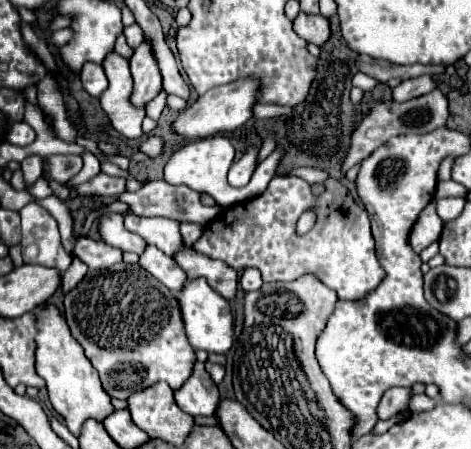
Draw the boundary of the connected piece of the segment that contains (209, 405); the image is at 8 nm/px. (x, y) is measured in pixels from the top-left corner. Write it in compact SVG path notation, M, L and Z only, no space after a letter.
M202 361L194 363L194 375L186 379L182 389L174 391L176 403L184 413L190 415L214 415L220 393Z

